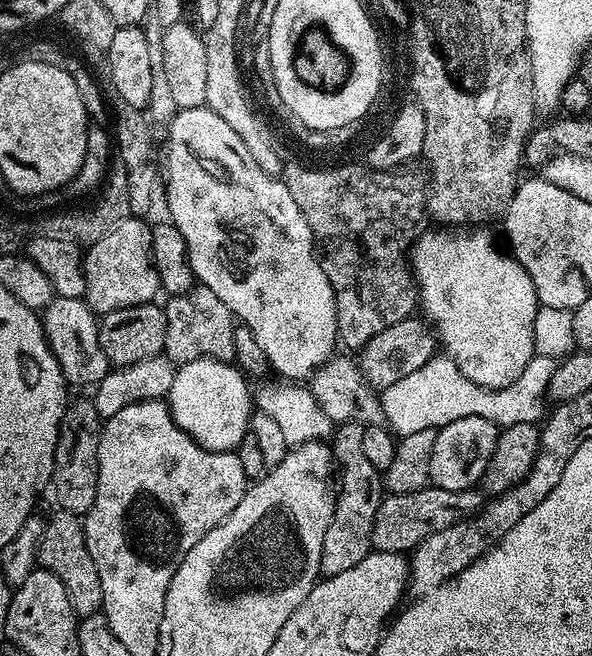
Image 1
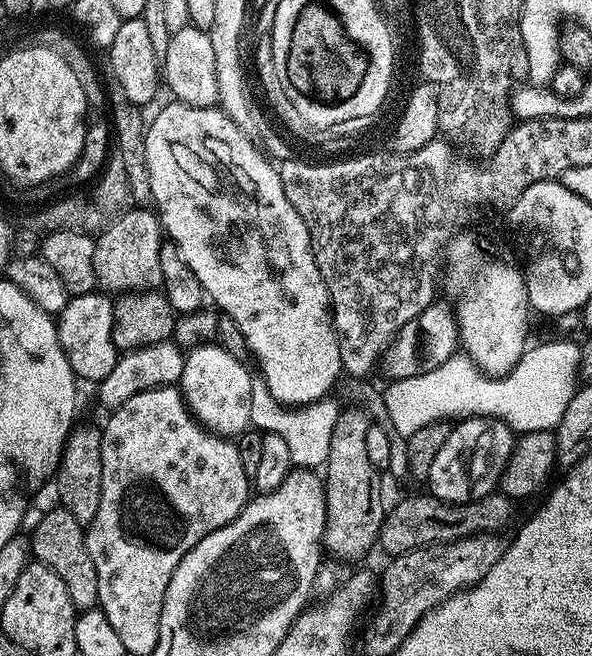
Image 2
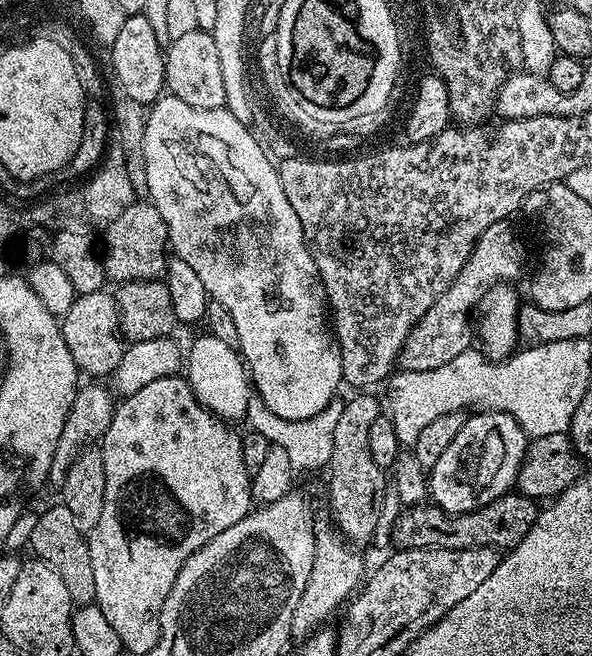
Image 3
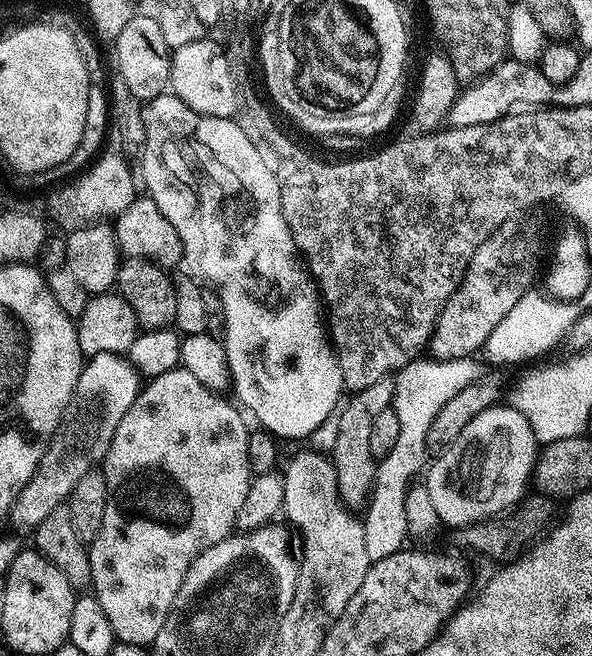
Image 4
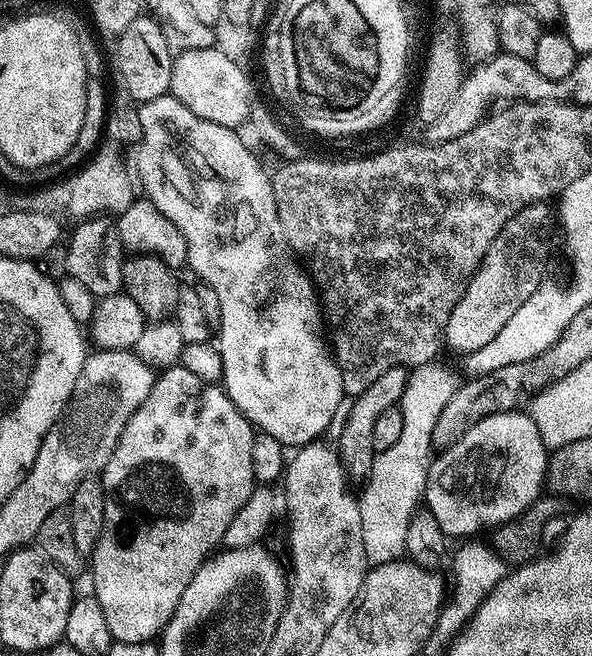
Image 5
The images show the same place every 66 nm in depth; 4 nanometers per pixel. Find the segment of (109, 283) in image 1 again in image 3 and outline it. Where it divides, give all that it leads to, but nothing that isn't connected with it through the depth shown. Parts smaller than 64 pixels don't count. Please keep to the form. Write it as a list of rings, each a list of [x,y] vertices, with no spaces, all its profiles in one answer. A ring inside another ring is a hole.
[[[133,202],[123,214],[118,214],[118,218],[114,218],[114,222],[108,224],[103,236],[102,259],[104,274],[109,281],[116,280],[117,285],[122,285],[131,280],[159,280],[163,277],[170,252],[168,231],[166,222],[162,222],[162,214],[158,214],[151,202]]]

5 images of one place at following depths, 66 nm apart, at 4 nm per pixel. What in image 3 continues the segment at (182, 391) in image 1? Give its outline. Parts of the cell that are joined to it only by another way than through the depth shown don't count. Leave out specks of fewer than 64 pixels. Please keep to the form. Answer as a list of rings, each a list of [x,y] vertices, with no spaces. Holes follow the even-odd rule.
[[[219,334],[200,336],[186,348],[186,379],[197,402],[212,415],[225,422],[240,422],[245,419],[247,407],[254,395],[254,385],[239,351],[226,346]]]

